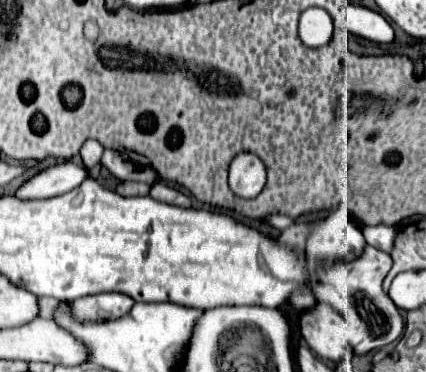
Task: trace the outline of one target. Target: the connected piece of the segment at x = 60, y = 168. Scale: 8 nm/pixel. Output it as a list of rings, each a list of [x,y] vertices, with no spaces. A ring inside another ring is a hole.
[[[72,162],[56,164],[46,168],[44,172],[30,178],[24,186],[18,188],[16,198],[20,200],[40,200],[40,198],[52,198],[66,194],[74,188],[78,188],[86,180],[84,166],[76,166]]]

